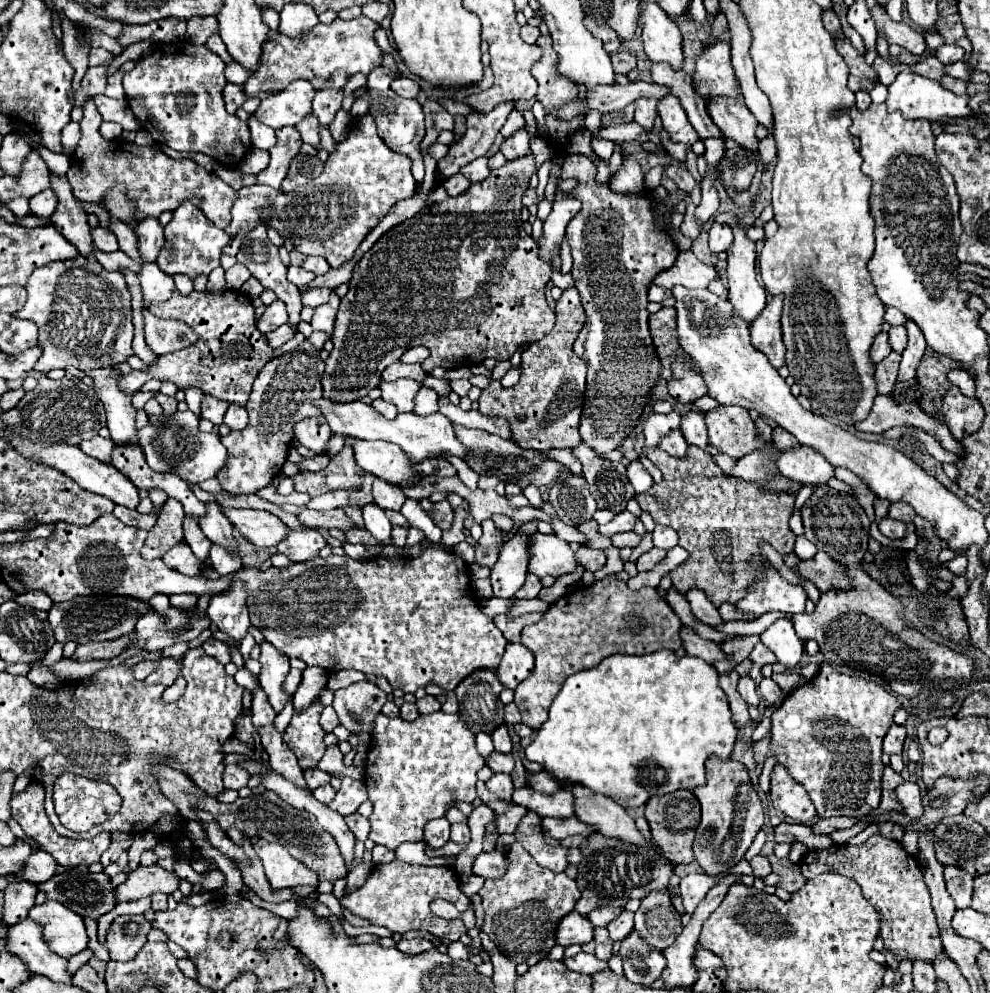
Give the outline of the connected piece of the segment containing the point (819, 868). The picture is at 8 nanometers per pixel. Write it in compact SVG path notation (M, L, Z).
M875 834L854 847L834 845L822 851L808 851L800 859L800 871L806 879L814 879L818 873L840 873L854 879L862 895L880 915L880 937L884 939L884 949L892 951L896 961L926 961L932 963L938 953L944 953L936 917L930 905L930 893L922 879L922 871L916 859L904 851L898 841L884 839Z

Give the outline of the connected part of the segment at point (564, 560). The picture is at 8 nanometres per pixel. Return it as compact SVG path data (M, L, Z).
M536 531L530 535L528 543L528 573L534 573L536 577L560 577L564 573L572 573L578 567L570 545L556 535L542 535Z

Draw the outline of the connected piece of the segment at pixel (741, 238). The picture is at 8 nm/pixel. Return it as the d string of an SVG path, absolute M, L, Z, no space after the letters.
M732 211L718 213L714 221L716 219L718 223L730 225L734 233L734 241L728 249L728 301L734 305L734 313L742 315L742 319L752 323L752 319L756 319L756 315L760 315L760 311L766 307L766 291L756 279L756 243L748 239L744 227L738 223L738 217Z

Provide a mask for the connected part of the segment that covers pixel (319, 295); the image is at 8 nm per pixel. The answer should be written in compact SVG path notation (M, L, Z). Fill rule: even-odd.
M320 287L320 289L306 289L302 293L302 305L304 307L318 307L318 305L324 305L326 299L330 295L330 289L328 287Z

